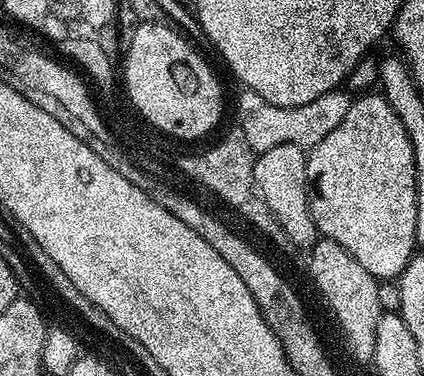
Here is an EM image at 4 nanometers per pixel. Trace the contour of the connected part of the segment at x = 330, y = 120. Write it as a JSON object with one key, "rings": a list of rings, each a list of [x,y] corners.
{"rings":[[[343,87],[322,94],[322,98],[314,98],[314,102],[306,102],[306,106],[274,106],[266,102],[262,94],[247,90],[241,93],[236,100],[236,116],[240,119],[237,120],[238,126],[256,154],[274,150],[274,146],[283,144],[310,150],[318,142],[322,142],[322,138],[326,138],[326,134],[330,134],[330,130],[334,130],[334,126],[338,126],[342,118],[346,118],[354,99],[353,93]]]}

